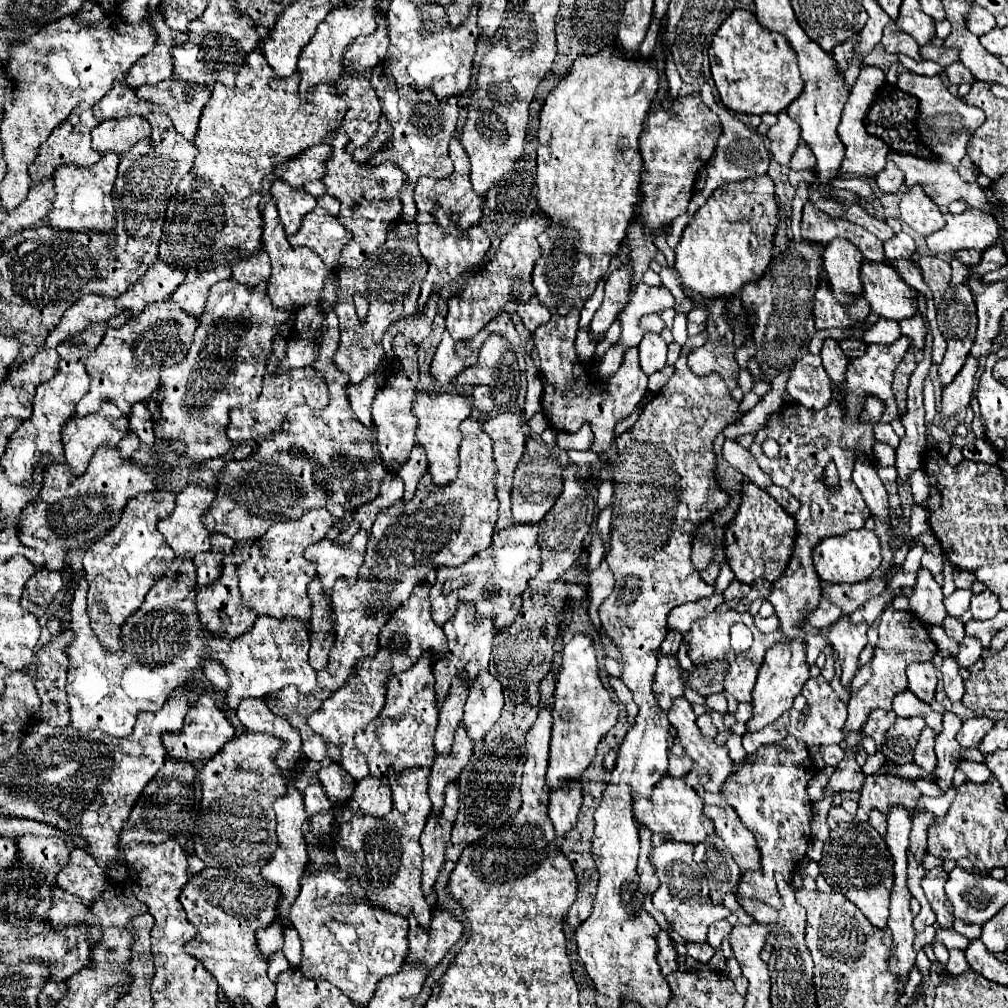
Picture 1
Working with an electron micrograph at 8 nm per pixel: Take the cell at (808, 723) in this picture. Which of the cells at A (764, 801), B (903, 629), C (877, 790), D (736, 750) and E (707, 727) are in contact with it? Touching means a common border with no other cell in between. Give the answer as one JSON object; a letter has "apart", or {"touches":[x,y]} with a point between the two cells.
{"A":{"touches":[778,742]},"B":{"touches":[845,721]},"C":"apart","D":{"touches":[743,745]},"E":"apart"}

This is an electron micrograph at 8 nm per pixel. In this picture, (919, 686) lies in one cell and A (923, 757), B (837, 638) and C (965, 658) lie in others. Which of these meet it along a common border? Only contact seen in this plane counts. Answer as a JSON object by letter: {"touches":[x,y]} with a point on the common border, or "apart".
{"A":"apart","B":"apart","C":"apart"}

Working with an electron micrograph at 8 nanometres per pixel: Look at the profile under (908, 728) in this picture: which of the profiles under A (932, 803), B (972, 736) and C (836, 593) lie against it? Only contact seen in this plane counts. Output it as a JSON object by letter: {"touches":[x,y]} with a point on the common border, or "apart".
{"A":"apart","B":"apart","C":"apart"}

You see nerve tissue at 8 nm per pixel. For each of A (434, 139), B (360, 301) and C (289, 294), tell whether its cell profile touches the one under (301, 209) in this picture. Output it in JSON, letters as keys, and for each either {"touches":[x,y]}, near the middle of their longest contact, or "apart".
{"A":"apart","B":"apart","C":{"touches":[279,215]}}

